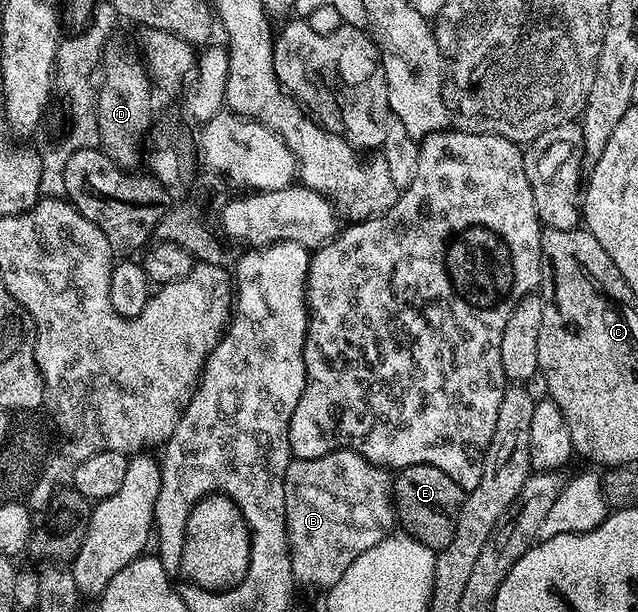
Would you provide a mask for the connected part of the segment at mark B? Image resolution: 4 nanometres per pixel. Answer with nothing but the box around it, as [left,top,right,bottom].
[285,451,395,588]

